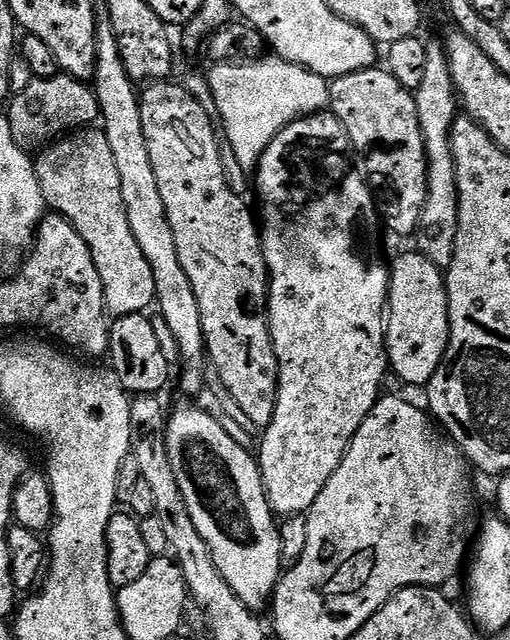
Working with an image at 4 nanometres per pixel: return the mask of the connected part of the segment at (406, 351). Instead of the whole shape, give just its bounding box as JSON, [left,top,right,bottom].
[385,252,449,387]

